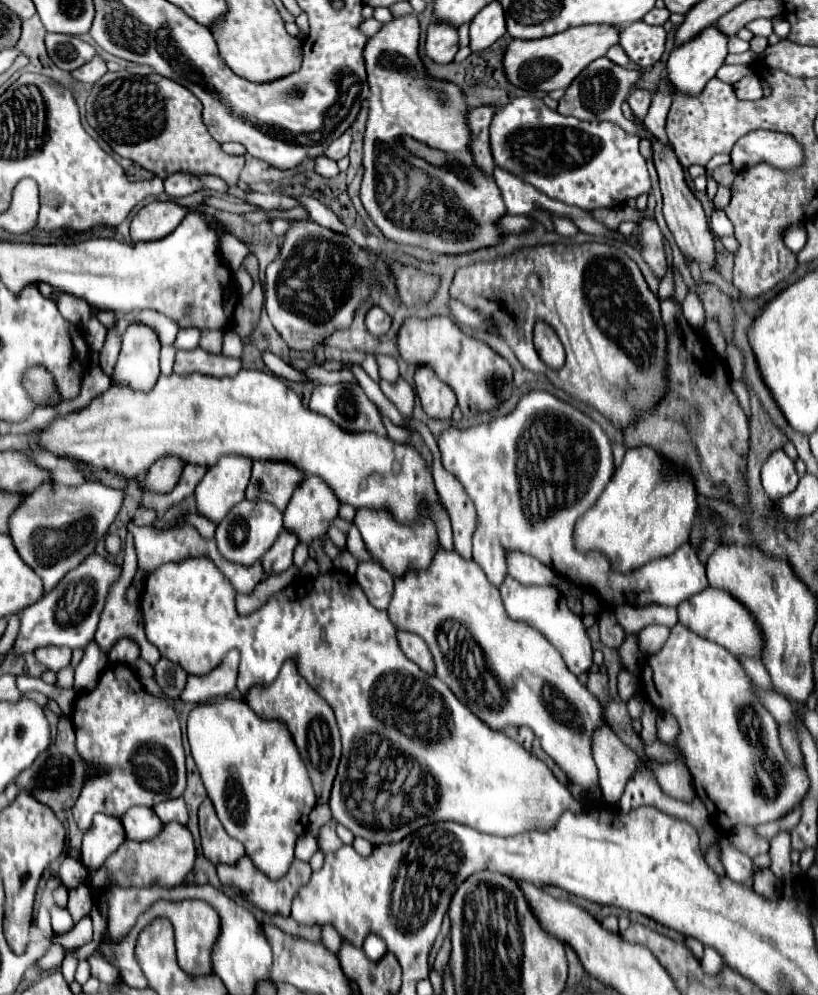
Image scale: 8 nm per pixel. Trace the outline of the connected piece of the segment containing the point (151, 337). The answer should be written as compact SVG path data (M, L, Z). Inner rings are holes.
M134 322L122 334L122 350L112 380L120 380L134 390L148 392L160 376L160 338L140 322Z

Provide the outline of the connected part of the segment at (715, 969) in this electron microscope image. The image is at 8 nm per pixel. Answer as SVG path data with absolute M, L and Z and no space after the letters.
M704 946L704 954L702 954L700 964L702 964L702 970L710 976L716 976L726 966L722 956L718 956L718 952L714 952L714 948L706 948L706 946Z

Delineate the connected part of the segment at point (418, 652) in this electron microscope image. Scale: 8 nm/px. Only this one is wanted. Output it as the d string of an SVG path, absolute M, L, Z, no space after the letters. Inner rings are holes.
M398 632L398 642L404 654L416 662L424 672L434 672L434 658L430 656L430 650L426 648L426 642L420 636L414 636L410 632Z

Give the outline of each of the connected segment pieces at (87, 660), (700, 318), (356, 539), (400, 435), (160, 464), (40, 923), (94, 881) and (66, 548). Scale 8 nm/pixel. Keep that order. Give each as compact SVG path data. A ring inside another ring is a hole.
M92 640L90 646L84 648L84 656L76 666L76 682L74 682L76 692L92 690L98 684L98 678L106 668L106 662L108 656L102 656L102 648L98 648L98 644L94 644Z
M688 292L682 302L682 311L689 324L694 328L700 328L705 322L705 311L696 292Z
M352 524L350 532L348 532L348 544L346 544L346 550L356 558L356 560L364 560L364 562L372 562L374 558L370 556L370 552L366 552L366 544L360 536L358 528Z
M382 414L382 421L387 430L388 437L398 443L406 443L411 437L411 430L394 425L389 418Z
M164 456L162 460L154 462L152 468L144 476L144 490L156 490L156 492L170 492L176 482L180 480L180 474L184 470L186 462L178 460L178 456Z
M42 906L42 908L38 910L38 916L36 916L34 924L42 930L42 934L44 934L46 938L50 938L50 936L54 934L54 932L52 932L52 924L50 924L50 910L48 910L46 906Z
M166 824L162 828L162 832L152 840L144 840L144 842L126 840L114 852L114 856L110 856L106 860L106 864L102 868L98 868L96 872L90 874L88 888L90 888L90 892L96 894L108 882L108 874L110 874L110 878L118 880L118 884L124 884L124 886L142 888L142 886L148 886L150 882L158 882L162 886L176 886L176 884L184 882L186 874L194 866L194 860L196 860L196 844L194 844L194 836L188 830L188 826Z
M52 480L36 488L10 516L10 538L20 558L42 578L44 594L50 592L72 568L76 568L86 556L94 554L96 542L108 532L124 502L124 492L108 488L100 482L86 482L70 488ZM62 506L78 506L74 512L66 512Z

